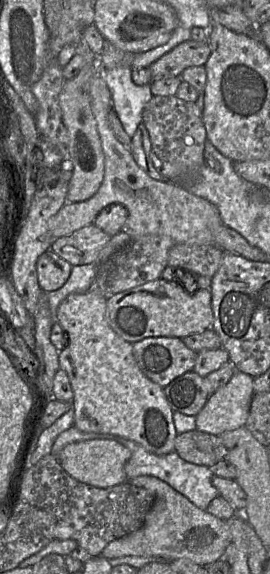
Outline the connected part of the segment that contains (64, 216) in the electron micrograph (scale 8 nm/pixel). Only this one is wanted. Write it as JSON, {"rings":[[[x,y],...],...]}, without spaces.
{"rings":[[[95,75],[89,85],[91,109],[105,156],[105,175],[97,193],[90,199],[67,202],[52,218],[49,229],[53,239],[71,235],[73,232],[94,224],[98,214],[110,204],[122,204],[129,212],[123,228],[132,239],[147,235],[166,236],[176,244],[215,245],[214,231],[223,223],[219,211],[208,200],[193,195],[181,184],[167,180],[155,180],[135,161],[131,150],[118,141],[109,125],[109,113],[113,110],[110,90],[106,82]]]}

